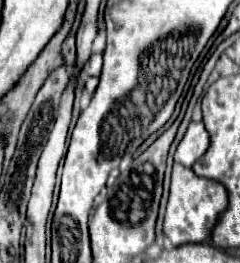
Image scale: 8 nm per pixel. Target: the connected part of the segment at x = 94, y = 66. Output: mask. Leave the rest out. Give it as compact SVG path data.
M99 53L92 54L88 62L84 64L84 68L82 68L82 74L85 74L90 77L99 77L101 74L102 65L103 65L102 54Z

